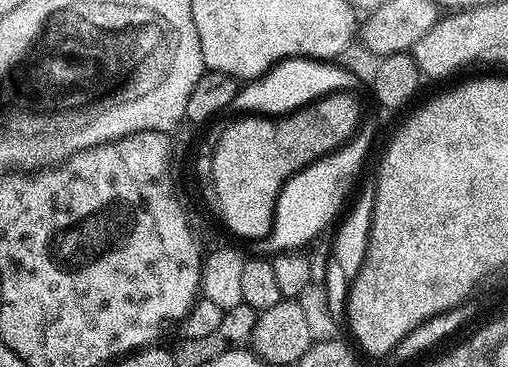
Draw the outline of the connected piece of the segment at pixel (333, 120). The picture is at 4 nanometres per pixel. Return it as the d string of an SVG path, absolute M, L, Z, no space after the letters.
M349 91L331 92L311 104L305 104L295 112L281 116L268 117L261 114L250 114L245 118L235 119L224 131L219 145L214 150L212 162L212 178L214 179L215 198L218 199L218 211L221 223L226 223L238 236L246 240L258 240L269 236L274 226L274 211L278 205L278 195L285 184L298 172L302 172L309 164L330 153L338 151L351 136L359 131L358 100Z

